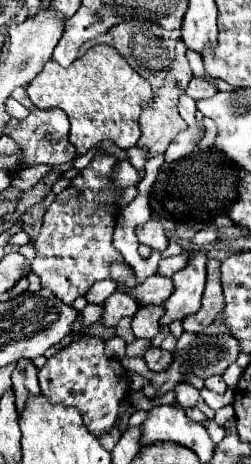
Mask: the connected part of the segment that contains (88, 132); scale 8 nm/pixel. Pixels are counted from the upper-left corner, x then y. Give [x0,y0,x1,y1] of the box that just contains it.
[27,44,151,154]

